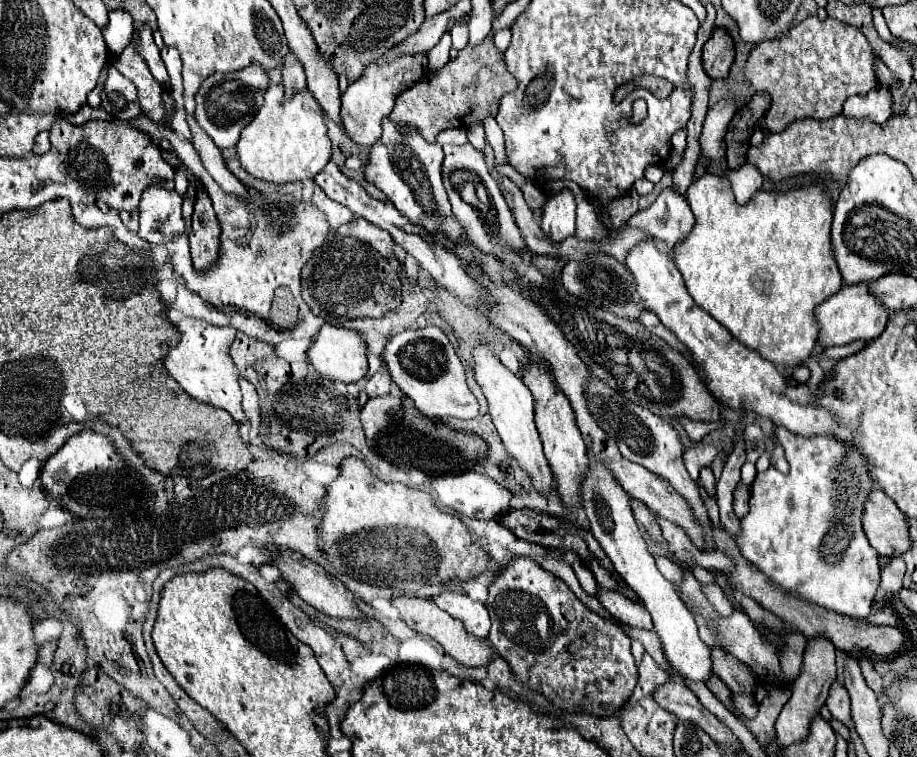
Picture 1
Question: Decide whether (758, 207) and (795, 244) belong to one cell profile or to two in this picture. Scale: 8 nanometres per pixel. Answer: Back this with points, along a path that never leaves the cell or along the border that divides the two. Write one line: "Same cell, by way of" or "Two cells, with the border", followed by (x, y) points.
Same cell, by way of (782, 220)

